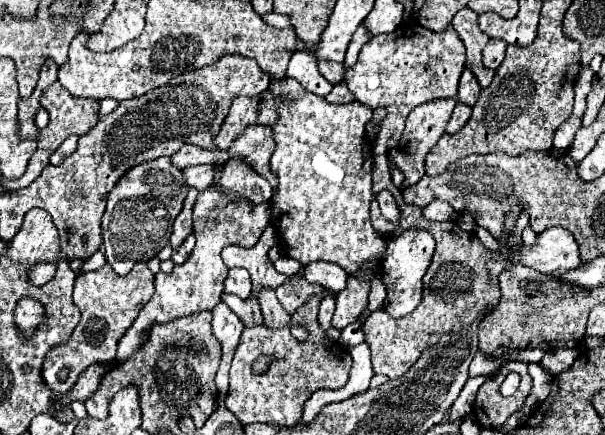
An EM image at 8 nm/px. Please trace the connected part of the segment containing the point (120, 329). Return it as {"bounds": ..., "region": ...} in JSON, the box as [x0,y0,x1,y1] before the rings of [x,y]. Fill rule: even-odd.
{"bounds":[42,263,154,401],"region":[[[136,263],[134,269],[126,275],[126,277],[120,277],[112,271],[110,265],[104,265],[102,269],[98,271],[92,271],[92,273],[84,273],[84,275],[78,275],[74,283],[74,293],[72,293],[72,303],[80,309],[80,323],[76,325],[76,329],[72,331],[68,343],[60,343],[56,347],[52,347],[52,351],[48,351],[48,355],[44,357],[44,365],[42,365],[42,377],[44,381],[48,383],[48,387],[52,389],[52,401],[60,401],[64,395],[70,393],[72,385],[78,381],[80,373],[88,367],[88,365],[94,365],[94,363],[114,363],[116,361],[116,347],[118,347],[118,341],[122,339],[122,335],[126,333],[126,329],[134,323],[134,319],[138,317],[140,309],[150,301],[154,293],[154,275],[152,271],[146,267],[146,263]],[[62,367],[68,367],[72,373],[68,377],[68,381],[58,381],[58,371]]]}

